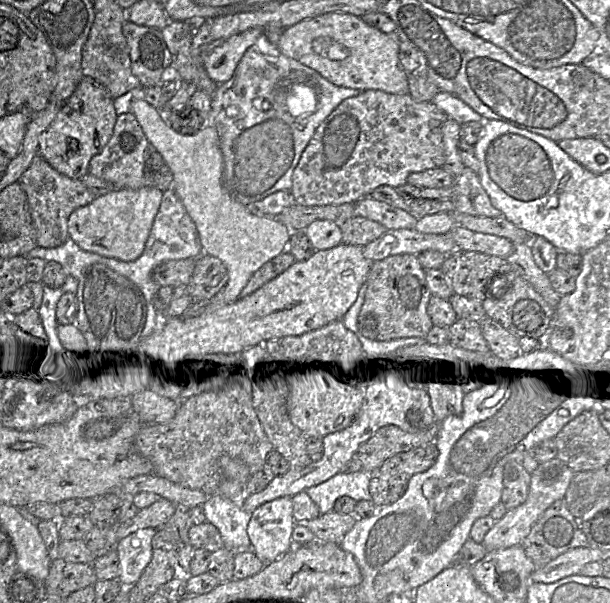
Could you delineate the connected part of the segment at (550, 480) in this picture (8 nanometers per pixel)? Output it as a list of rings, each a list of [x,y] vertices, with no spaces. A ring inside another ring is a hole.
[[[558,458],[540,463],[531,473],[530,487],[526,501],[520,506],[508,510],[485,535],[482,544],[488,552],[521,545],[528,536],[533,524],[541,514],[555,501],[563,499],[574,471]]]

